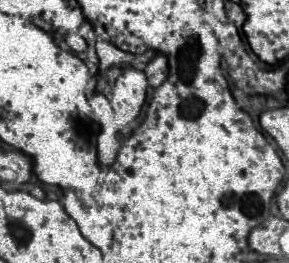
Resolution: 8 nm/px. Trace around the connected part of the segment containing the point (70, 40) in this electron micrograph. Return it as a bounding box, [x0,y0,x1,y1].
[66,32,86,52]

